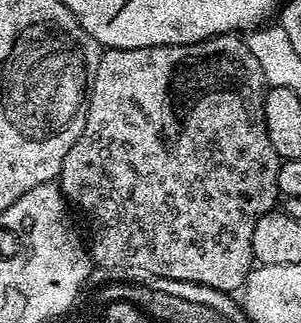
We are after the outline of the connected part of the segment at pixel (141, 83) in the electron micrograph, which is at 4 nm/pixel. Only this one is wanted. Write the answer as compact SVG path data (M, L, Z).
M229 33L226 35L216 35L214 38L204 39L202 42L194 42L186 46L144 46L138 49L118 49L117 47L105 50L98 61L98 73L94 73L94 85L92 92L88 98L88 116L86 117L86 125L82 129L82 133L78 137L78 141L74 141L74 145L70 145L70 153L66 153L66 161L62 161L62 169L58 176L58 186L64 198L68 200L73 208L80 207L82 214L88 218L88 227L92 230L92 239L90 235L90 254L93 264L97 268L100 267L125 267L128 271L145 271L146 274L152 275L156 279L173 279L178 282L197 283L200 286L209 286L210 289L227 291L236 293L244 286L244 279L251 273L254 260L252 257L252 242L254 241L254 225L258 225L258 221L268 211L273 210L278 203L278 169L281 160L278 153L274 153L274 145L270 142L270 135L266 133L265 125L265 93L267 91L267 83L265 81L265 73L262 71L262 65L259 64L254 53L250 52L247 42L240 38L237 34Z

